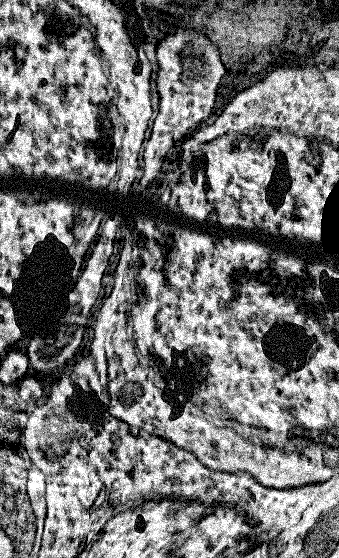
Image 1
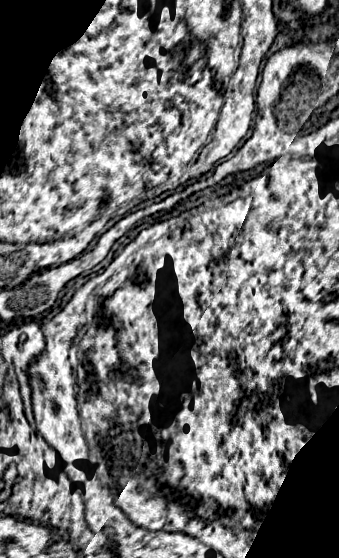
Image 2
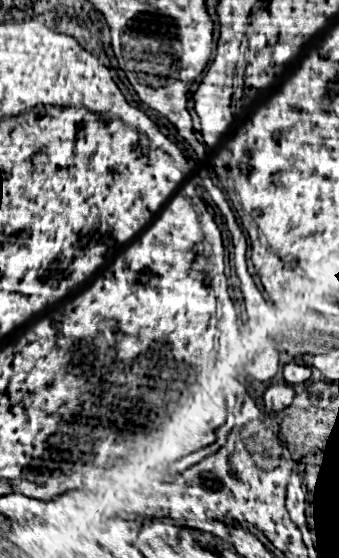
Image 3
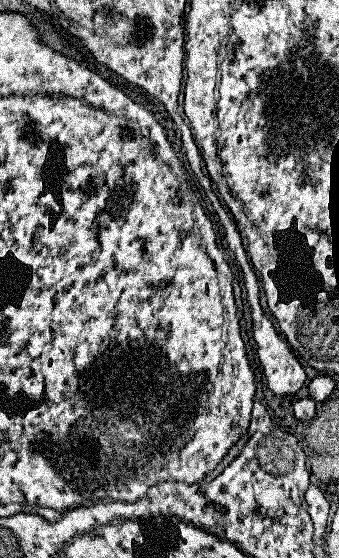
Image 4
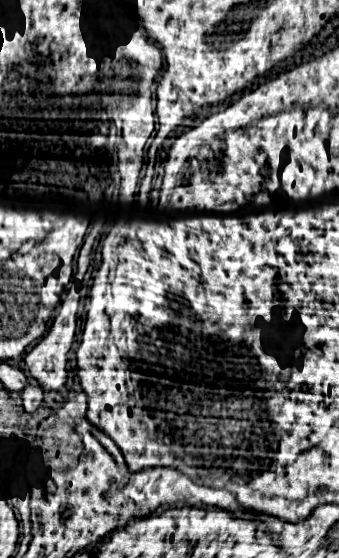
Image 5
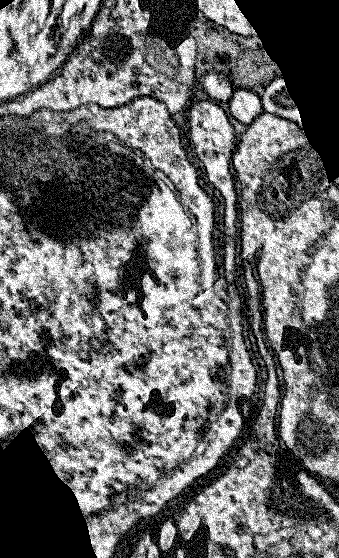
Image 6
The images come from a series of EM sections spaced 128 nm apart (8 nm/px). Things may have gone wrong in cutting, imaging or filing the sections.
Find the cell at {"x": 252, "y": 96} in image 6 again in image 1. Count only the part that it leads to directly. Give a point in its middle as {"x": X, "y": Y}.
{"x": 16, "y": 364}

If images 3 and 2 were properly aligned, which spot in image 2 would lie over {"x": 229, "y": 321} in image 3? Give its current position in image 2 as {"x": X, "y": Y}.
{"x": 79, "y": 302}

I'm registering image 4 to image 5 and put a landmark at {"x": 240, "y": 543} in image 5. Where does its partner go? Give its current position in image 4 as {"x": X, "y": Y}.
{"x": 98, "y": 554}

